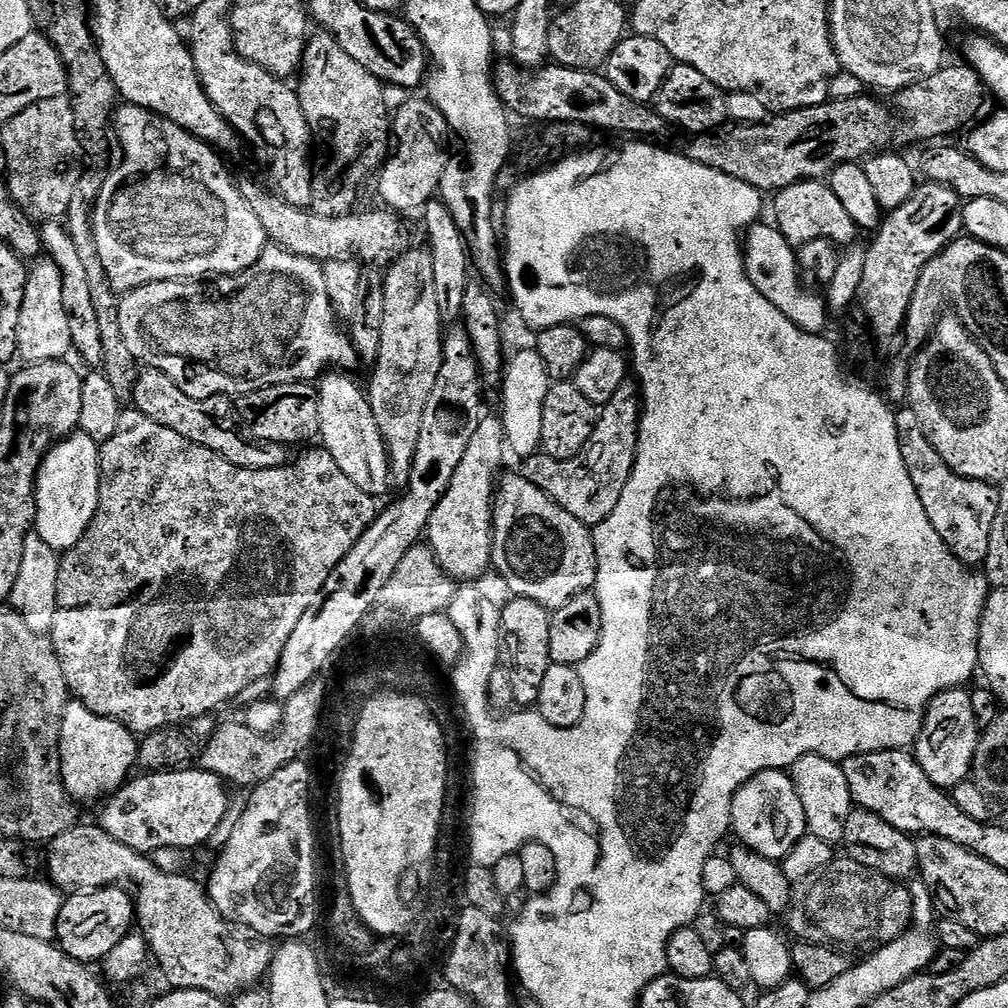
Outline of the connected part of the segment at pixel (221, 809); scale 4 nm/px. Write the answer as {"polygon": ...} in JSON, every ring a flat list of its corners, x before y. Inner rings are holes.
{"polygon":[[185,766,179,770,161,770,140,775,144,776,137,775,129,779,123,788,107,797,103,805,104,813,98,817,98,823,106,830,106,834,110,834,110,838,118,838,118,842,122,842,122,846,130,846,130,850,153,854,163,848,196,848,206,843,215,834,216,827,228,816,229,789,225,781,213,772,206,772,199,766]]}

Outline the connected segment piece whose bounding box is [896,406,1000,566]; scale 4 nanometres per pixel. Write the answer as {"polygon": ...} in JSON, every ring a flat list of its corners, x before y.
{"polygon":[[907,406,901,408,896,412,898,446,902,450,902,462,906,462,910,482,914,482,918,498,922,498,922,510,926,510,926,518,930,518,930,526,938,530,938,538,946,542,949,550,965,566,983,565,990,550,990,530,994,530,994,518,998,518,1000,513,997,485,962,478,954,470,950,470,950,466,942,462,938,450,930,446,926,434,920,429,914,410]]}

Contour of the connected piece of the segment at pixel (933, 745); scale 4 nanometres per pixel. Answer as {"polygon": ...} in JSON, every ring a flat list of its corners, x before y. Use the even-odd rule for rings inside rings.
{"polygon":[[964,686,938,693,928,704,928,714,914,745,915,758,922,770,926,770,926,778,945,790,957,788,972,775,972,763,982,729,974,718,971,697,971,691]]}

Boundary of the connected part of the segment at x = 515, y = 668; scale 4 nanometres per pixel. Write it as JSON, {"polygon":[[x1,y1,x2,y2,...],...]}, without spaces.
{"polygon":[[521,596,509,599,509,604,506,603,500,609,500,646,502,649,502,667,510,674,510,682,514,689,514,701,520,706,535,706,538,702,538,694,542,694,542,682,546,678,546,670,551,666,552,659,550,658,550,622,552,621,549,609,542,607,538,602,527,600]]}

